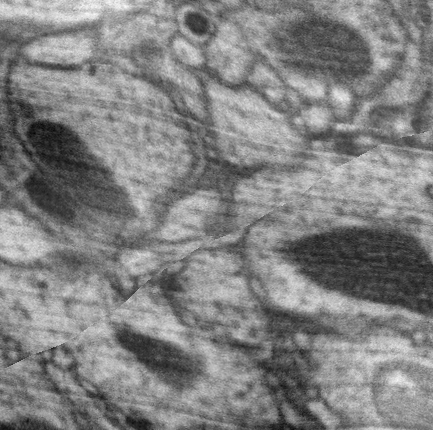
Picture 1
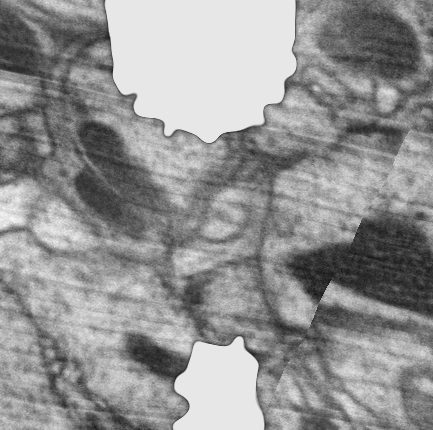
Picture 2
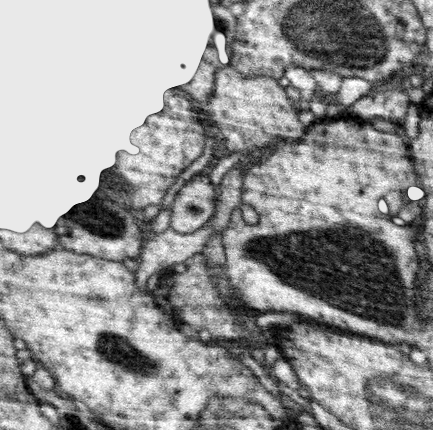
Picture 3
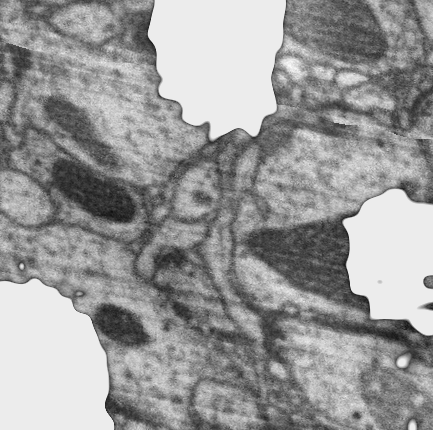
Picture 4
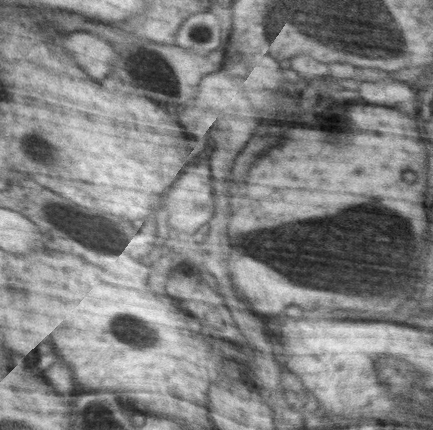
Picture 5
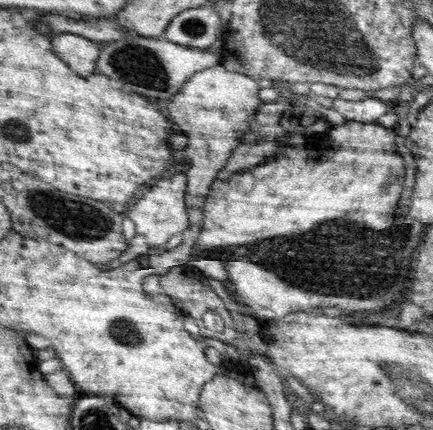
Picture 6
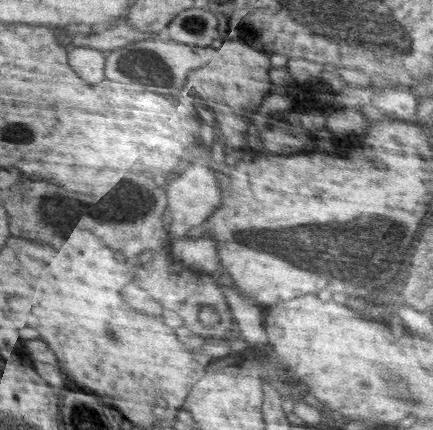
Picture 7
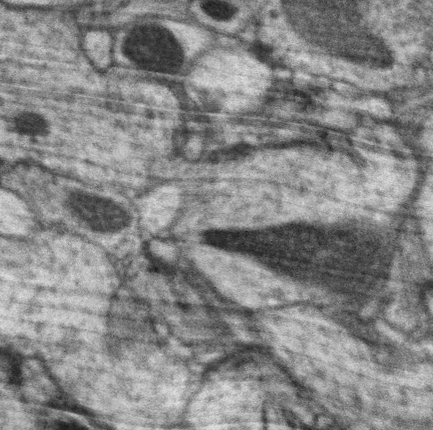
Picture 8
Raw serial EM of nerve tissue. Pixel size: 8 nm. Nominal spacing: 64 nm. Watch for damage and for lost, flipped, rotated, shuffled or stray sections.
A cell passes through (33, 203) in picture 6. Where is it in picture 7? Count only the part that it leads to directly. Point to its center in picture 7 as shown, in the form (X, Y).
(120, 205)

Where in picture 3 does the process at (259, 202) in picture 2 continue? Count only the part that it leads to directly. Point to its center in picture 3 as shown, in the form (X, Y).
(167, 248)

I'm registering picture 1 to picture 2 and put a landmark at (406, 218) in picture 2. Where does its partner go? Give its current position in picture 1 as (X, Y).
(397, 222)

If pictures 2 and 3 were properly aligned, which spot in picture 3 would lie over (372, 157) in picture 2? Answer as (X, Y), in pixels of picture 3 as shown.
(335, 146)

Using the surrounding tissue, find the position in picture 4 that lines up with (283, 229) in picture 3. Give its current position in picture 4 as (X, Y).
(297, 224)

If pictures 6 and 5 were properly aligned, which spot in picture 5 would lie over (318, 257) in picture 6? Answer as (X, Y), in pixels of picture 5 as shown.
(312, 250)

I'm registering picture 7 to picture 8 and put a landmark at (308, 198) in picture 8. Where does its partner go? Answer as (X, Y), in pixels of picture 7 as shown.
(322, 203)

